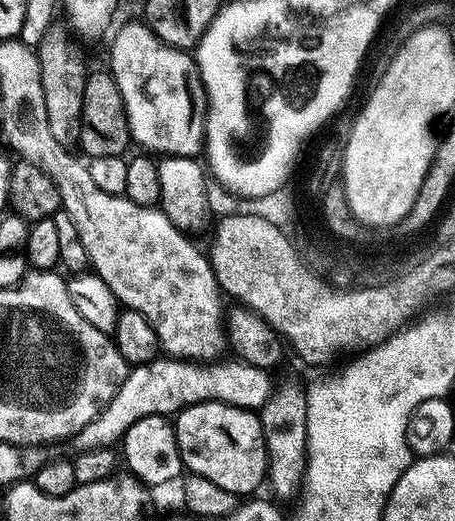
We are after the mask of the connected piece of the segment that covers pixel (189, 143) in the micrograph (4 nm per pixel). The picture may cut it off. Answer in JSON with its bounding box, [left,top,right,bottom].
[108,21,206,156]

